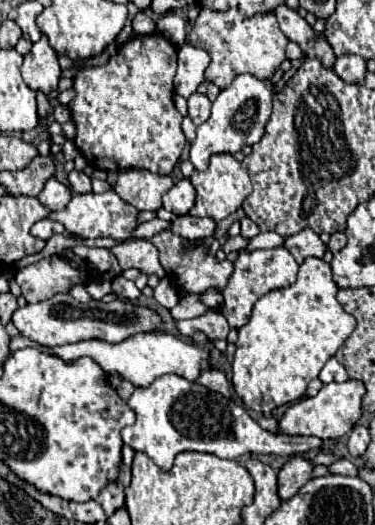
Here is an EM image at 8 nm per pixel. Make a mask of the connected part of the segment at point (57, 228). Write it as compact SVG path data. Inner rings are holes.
M42 219L42 221L38 221L32 229L30 229L30 233L34 235L34 237L38 237L38 239L48 239L48 237L52 237L52 235L56 235L56 233L64 233L64 225L62 223L58 223L58 221L50 221L50 219Z

